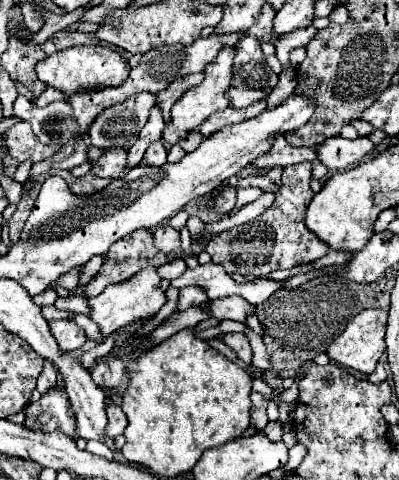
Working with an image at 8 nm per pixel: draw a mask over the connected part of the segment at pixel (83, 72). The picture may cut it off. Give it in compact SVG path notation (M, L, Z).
M84 45L84 47L70 47L64 51L56 51L54 55L38 61L36 65L38 79L66 95L84 91L84 89L102 89L102 87L122 85L128 73L130 73L128 61L120 53L104 45Z

